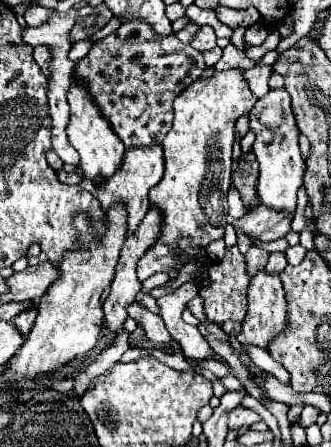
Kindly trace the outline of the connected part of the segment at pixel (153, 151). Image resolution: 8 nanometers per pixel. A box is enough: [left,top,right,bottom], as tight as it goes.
[81,144,163,232]

